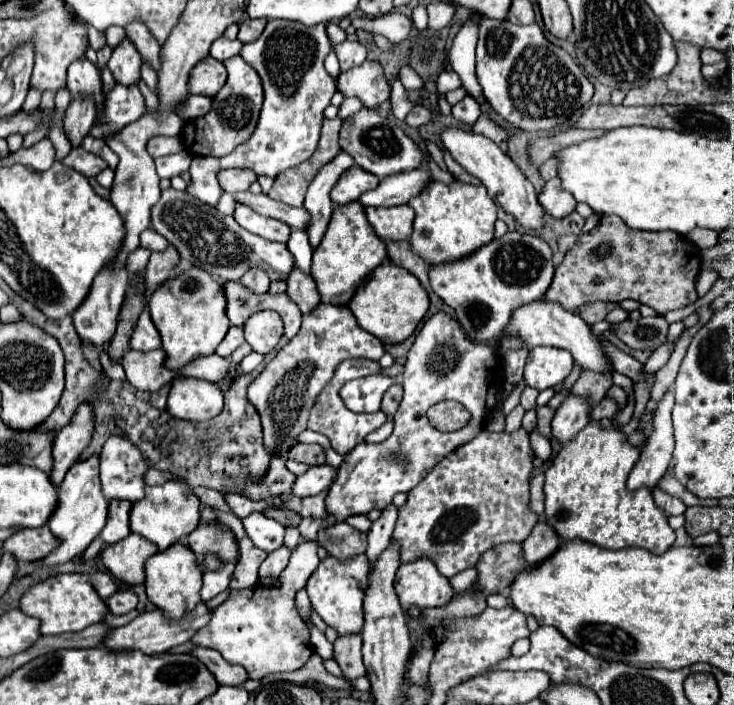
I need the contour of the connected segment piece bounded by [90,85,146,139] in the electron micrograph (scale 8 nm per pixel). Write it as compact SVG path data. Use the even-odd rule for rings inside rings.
M116 85L106 97L106 119L104 125L94 125L90 129L90 135L104 137L106 133L118 131L122 125L128 125L136 119L140 119L146 113L146 103L138 87L120 87Z

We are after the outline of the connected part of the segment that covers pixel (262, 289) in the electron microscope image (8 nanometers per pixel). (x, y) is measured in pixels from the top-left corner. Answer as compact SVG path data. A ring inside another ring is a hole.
M248 269L244 277L240 279L244 287L248 287L252 293L266 293L270 287L270 281L266 281L266 271L264 269Z

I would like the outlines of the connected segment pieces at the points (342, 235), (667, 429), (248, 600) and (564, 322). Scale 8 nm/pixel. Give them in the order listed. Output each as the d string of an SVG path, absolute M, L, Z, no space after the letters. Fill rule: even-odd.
M358 201L336 207L324 239L312 257L312 279L318 285L322 301L332 305L346 305L354 295L356 287L384 261L384 257L386 245L380 237L376 237L374 229L370 229L364 207Z
M666 391L664 399L660 401L658 409L654 411L654 431L646 443L646 447L640 453L638 463L630 471L628 477L628 491L638 491L642 487L654 489L658 487L660 479L666 475L666 469L672 461L674 451L674 429L672 429L672 413L674 407L674 395L672 391Z
M318 541L300 543L292 551L290 561L288 561L286 569L282 571L278 587L262 587L260 585L260 587L248 587L242 591L232 591L230 597L220 607L216 607L210 623L206 627L202 627L202 631L198 631L192 641L196 645L220 651L222 657L234 665L242 665L244 669L248 669L250 679L262 679L262 677L272 675L272 673L286 673L286 671L300 669L308 661L308 657L312 655L312 645L310 645L310 633L294 609L293 599L296 592L306 586L309 577L320 563L318 547L320 547Z
M536 301L536 303L530 303L530 305L518 309L518 313L514 313L514 321L510 321L510 325L506 327L506 333L520 335L522 341L526 341L526 347L530 347L530 349L536 345L550 345L550 347L566 349L572 353L574 363L586 371L594 371L600 375L614 373L614 367L612 367L610 359L606 357L602 343L594 337L590 327L582 321L580 315L564 311L558 303Z

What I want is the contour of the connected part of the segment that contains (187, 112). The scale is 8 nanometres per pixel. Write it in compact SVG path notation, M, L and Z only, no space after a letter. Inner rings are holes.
M190 94L185 106L177 112L177 115L180 115L182 119L194 119L194 117L198 117L198 115L211 109L211 105L211 97Z

